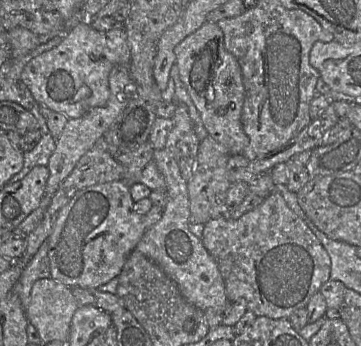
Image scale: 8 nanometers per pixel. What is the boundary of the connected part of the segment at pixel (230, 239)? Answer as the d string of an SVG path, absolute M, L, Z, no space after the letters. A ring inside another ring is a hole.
M278 190L237 219L222 215L208 221L204 224L201 241L218 265L228 301L244 298L247 309L256 316L288 319L298 309L306 308L310 298L330 280L331 260L327 251L304 220L289 208Z

